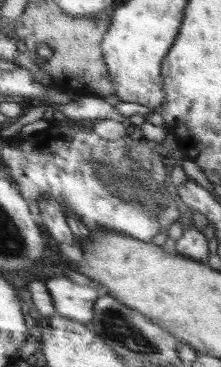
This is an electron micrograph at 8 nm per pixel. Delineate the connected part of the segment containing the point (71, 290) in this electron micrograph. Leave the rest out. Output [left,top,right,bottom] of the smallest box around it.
[45,277,101,325]

